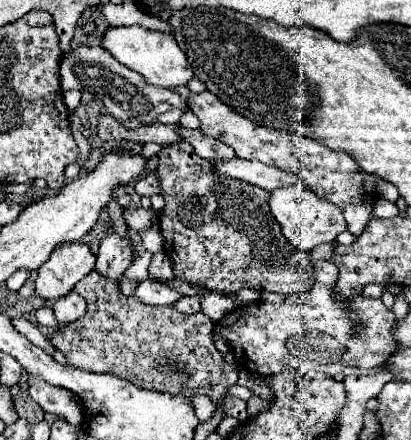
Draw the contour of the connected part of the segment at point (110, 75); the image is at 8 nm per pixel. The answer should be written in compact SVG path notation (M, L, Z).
M78 44L76 48L66 52L64 62L66 64L60 64L62 90L76 88L76 90L84 90L84 92L96 96L98 100L104 102L104 106L110 110L110 114L120 122L136 118L142 126L150 126L156 122L156 118L162 112L172 110L172 108L186 108L186 100L178 92L146 84L146 80L138 72L120 64L102 46Z

